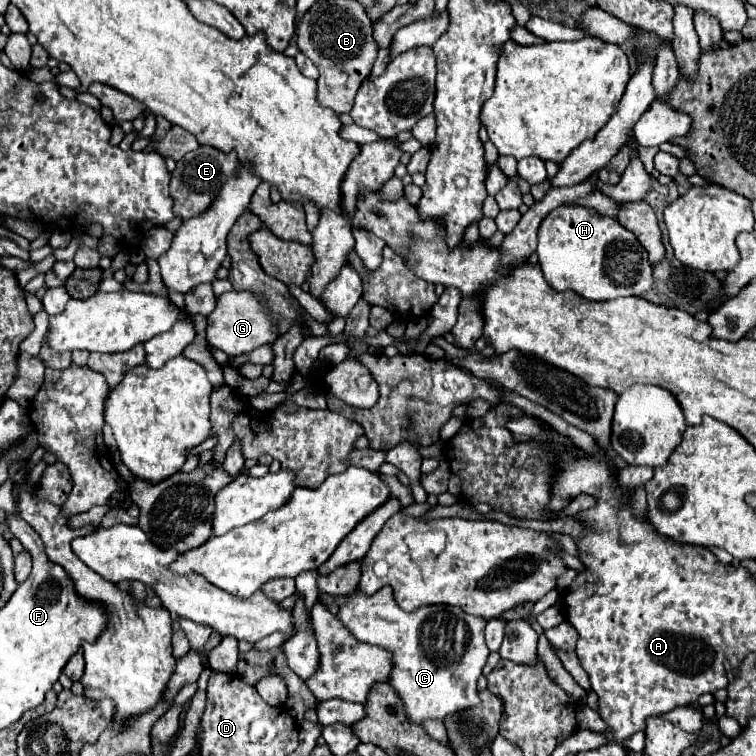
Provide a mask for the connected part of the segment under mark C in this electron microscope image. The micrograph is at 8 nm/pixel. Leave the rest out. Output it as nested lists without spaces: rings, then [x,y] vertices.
[[[384,586],[376,594],[354,590],[344,598],[346,602],[336,614],[344,628],[360,642],[378,644],[392,652],[388,684],[402,700],[410,724],[422,724],[424,720],[444,722],[450,714],[480,704],[476,682],[490,654],[484,642],[484,618],[470,616],[456,606],[438,604],[406,612],[394,600],[390,586]]]

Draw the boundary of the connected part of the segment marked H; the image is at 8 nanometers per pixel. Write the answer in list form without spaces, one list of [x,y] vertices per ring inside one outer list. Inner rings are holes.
[[[562,206],[544,218],[538,234],[538,264],[554,290],[572,290],[596,302],[618,296],[642,296],[654,286],[652,264],[638,238],[618,220],[586,206]]]

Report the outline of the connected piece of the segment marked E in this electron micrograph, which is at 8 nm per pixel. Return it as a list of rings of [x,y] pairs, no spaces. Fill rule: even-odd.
[[[200,146],[194,152],[188,152],[182,160],[178,160],[176,170],[172,172],[172,182],[170,182],[170,194],[174,198],[174,214],[182,216],[184,220],[196,218],[202,212],[206,212],[212,202],[218,198],[220,188],[234,178],[236,170],[240,168],[240,162],[236,154],[224,154],[212,146]]]

